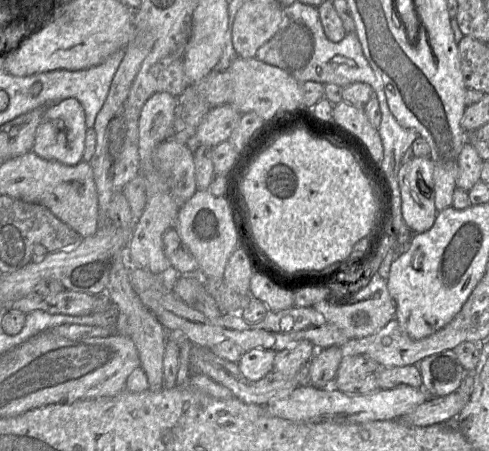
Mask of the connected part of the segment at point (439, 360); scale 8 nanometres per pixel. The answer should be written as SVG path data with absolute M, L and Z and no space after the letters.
M454 350L426 357L417 366L423 380L422 388L434 398L454 393L464 377L465 369Z

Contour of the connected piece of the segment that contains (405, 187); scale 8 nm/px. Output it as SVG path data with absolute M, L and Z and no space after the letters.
M410 152L398 173L402 215L414 233L432 228L438 211L434 201L433 163L430 157L415 157Z

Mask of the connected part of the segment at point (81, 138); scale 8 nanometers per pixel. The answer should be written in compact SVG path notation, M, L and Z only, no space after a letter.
M75 98L63 99L47 106L36 129L32 151L47 160L76 165L83 161L86 131L85 112L81 103Z

